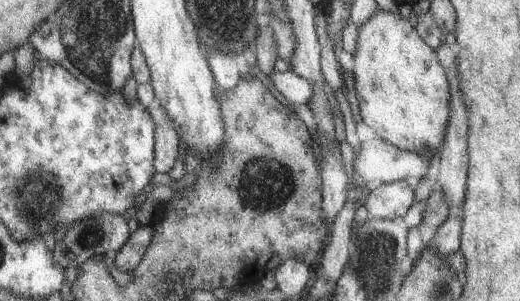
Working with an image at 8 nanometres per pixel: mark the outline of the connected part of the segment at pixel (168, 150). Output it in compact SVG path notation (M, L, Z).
M154 98L147 109L155 121L155 156L152 165L154 172L165 174L175 162L179 147L178 134L157 99Z

